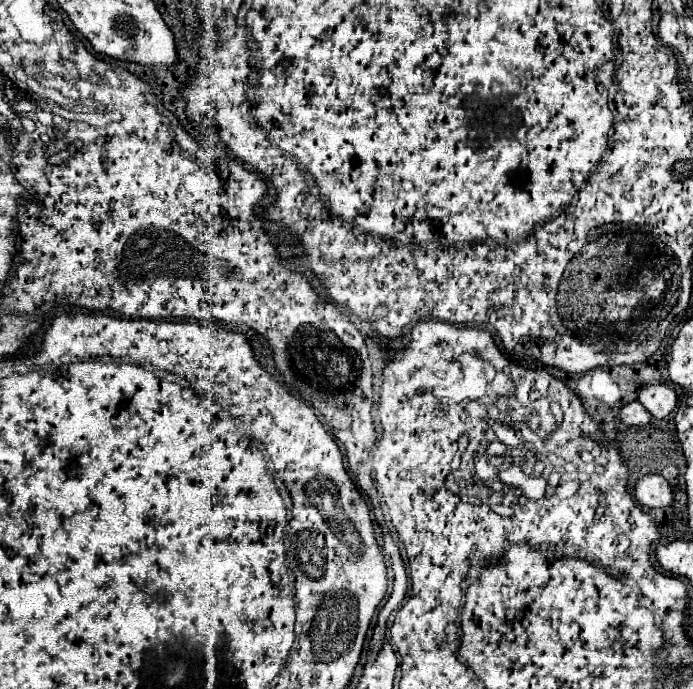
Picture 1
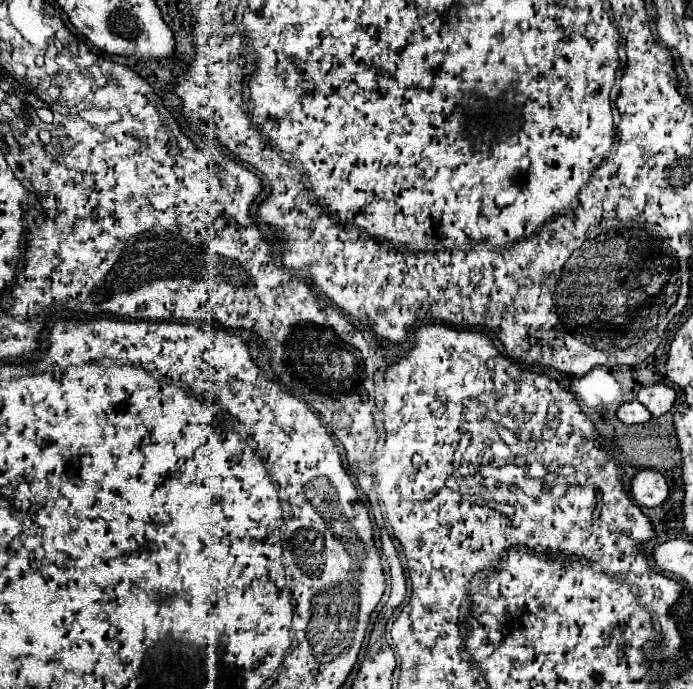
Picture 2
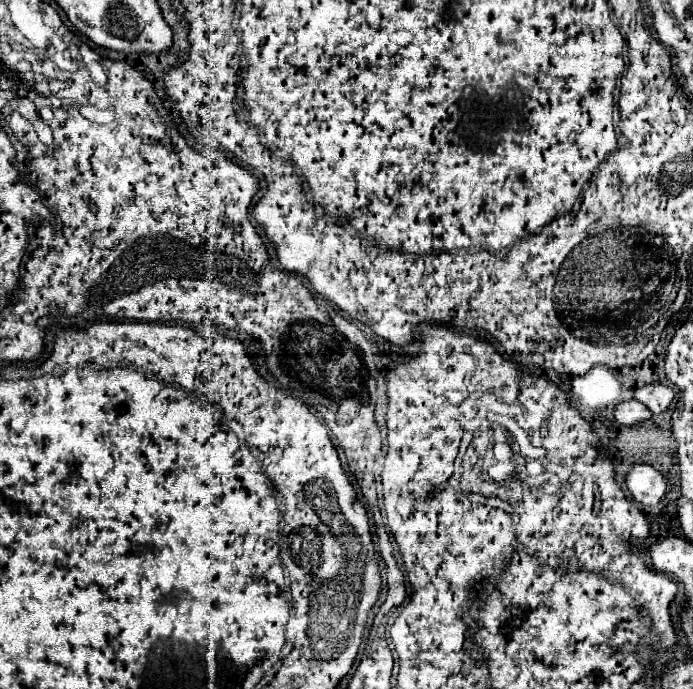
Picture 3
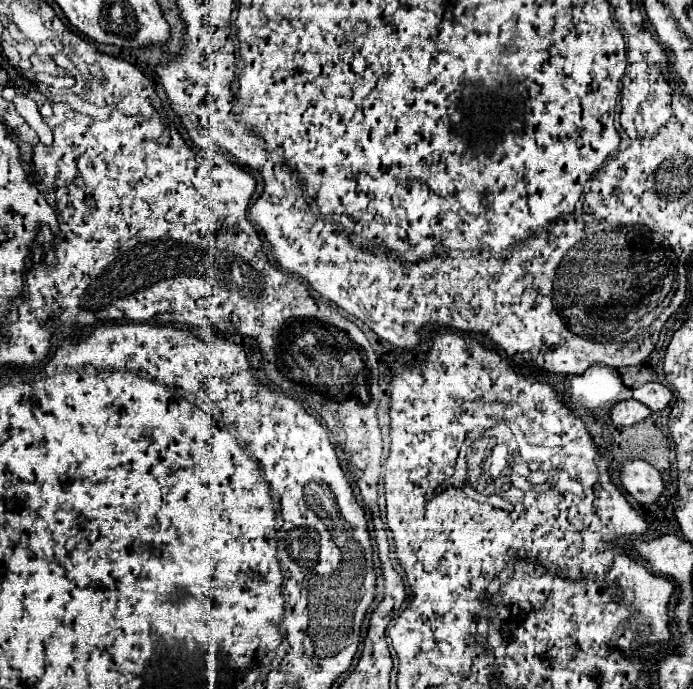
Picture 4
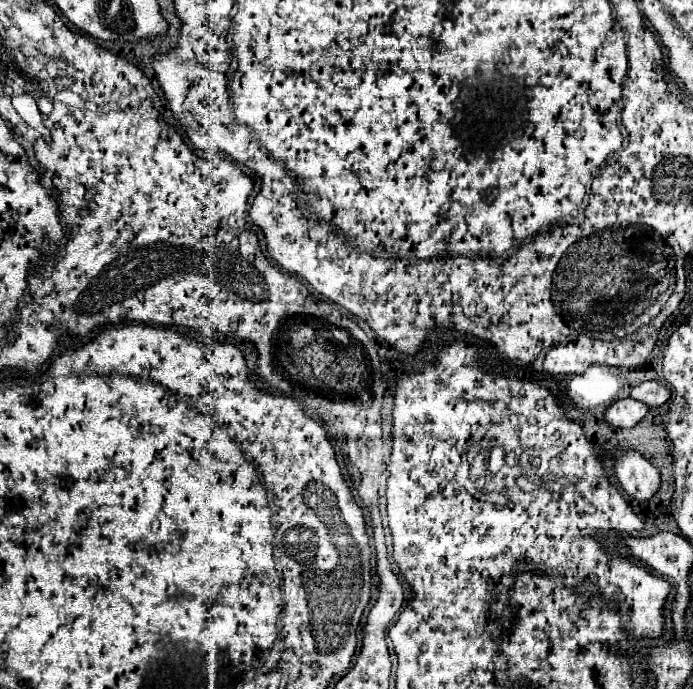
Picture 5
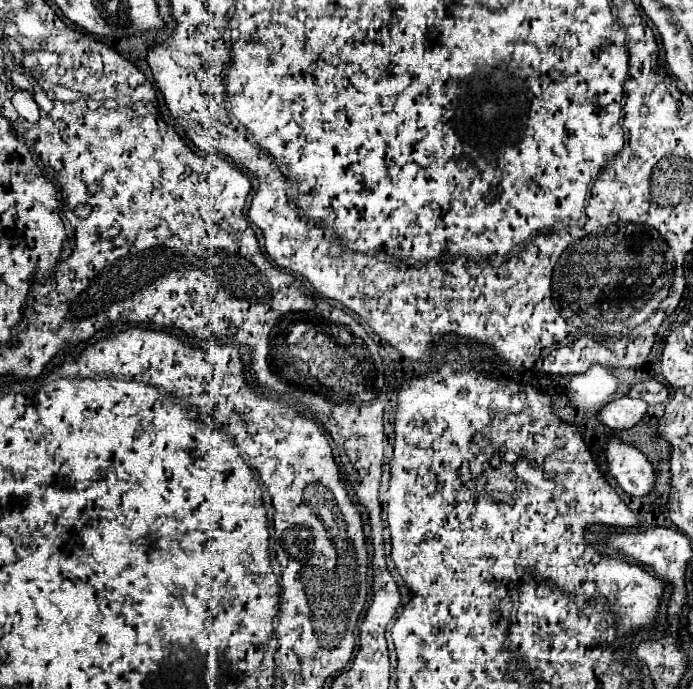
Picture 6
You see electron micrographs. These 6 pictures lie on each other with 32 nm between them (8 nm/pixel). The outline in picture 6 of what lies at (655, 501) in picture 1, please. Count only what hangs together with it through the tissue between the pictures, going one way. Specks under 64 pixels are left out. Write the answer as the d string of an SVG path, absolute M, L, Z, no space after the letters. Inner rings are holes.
M610 438L606 446L606 458L610 464L610 474L618 480L620 488L630 496L648 496L656 484L656 470L646 460L646 456L618 438Z

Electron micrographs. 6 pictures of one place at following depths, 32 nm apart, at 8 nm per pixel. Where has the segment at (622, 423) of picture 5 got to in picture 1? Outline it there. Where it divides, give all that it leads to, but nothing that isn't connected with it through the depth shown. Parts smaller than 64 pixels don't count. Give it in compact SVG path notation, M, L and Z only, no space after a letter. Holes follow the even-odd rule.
M630 402L620 410L620 418L630 426L646 426L652 420L652 414L640 402Z

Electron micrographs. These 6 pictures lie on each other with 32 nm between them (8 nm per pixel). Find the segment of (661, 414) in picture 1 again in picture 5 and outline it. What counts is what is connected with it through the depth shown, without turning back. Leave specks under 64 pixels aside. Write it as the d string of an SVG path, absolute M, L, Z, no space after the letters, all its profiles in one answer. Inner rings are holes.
M652 380L652 382L642 382L640 386L632 388L632 394L630 396L634 400L644 402L650 408L660 408L660 406L664 406L670 400L672 394L670 394L670 390L664 384Z

